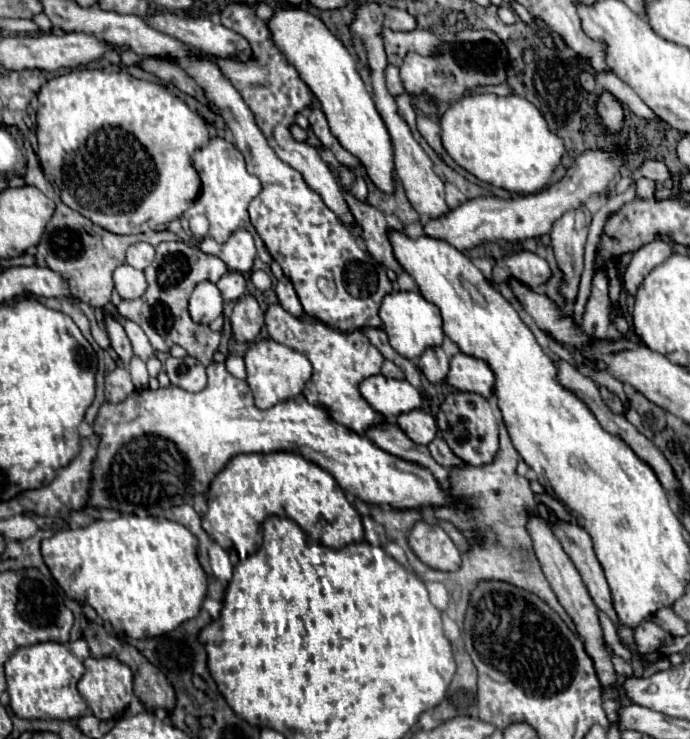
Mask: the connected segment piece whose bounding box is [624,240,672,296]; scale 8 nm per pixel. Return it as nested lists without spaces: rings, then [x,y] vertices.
[[[654,240],[644,248],[636,250],[624,272],[624,290],[634,296],[642,280],[648,276],[648,272],[658,264],[662,264],[664,260],[668,260],[670,254],[672,254],[672,248],[666,240]]]

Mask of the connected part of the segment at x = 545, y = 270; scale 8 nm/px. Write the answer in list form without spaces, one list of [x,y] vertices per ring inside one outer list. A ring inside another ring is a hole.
[[[518,252],[502,258],[494,264],[494,282],[506,282],[508,276],[516,276],[520,282],[528,284],[532,290],[542,292],[552,276],[552,270],[544,258],[534,252]]]

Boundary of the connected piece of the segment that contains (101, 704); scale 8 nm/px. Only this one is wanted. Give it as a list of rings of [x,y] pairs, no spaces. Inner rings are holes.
[[[86,658],[84,660],[84,666],[86,666],[86,672],[84,676],[80,678],[78,682],[78,690],[80,694],[84,696],[84,700],[88,702],[92,714],[100,720],[112,720],[112,718],[118,718],[130,704],[132,700],[132,670],[122,664],[120,660],[116,658]]]

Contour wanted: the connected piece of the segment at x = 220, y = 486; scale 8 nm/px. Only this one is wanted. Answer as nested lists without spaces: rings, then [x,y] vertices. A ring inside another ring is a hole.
[[[270,452],[270,454],[238,454],[234,456],[220,474],[216,474],[214,482],[208,490],[208,512],[202,517],[202,527],[206,533],[220,546],[224,547],[224,539],[230,540],[240,560],[246,559],[256,548],[260,548],[262,540],[262,522],[266,516],[288,516],[292,518],[312,540],[328,546],[328,548],[344,548],[346,544],[364,540],[364,528],[360,514],[346,500],[344,492],[336,484],[336,480],[324,472],[314,462],[308,462],[300,454],[292,452]]]

